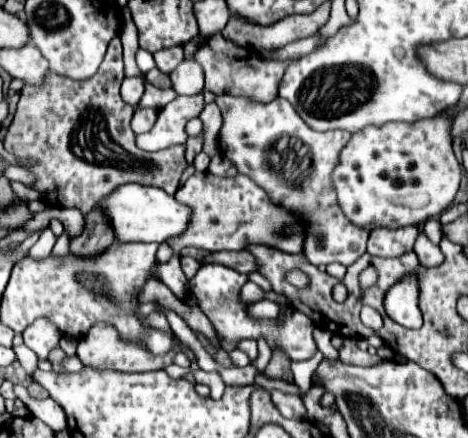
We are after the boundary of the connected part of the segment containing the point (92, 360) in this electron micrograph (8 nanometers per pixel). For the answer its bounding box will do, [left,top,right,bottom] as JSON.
[76,323,178,373]

